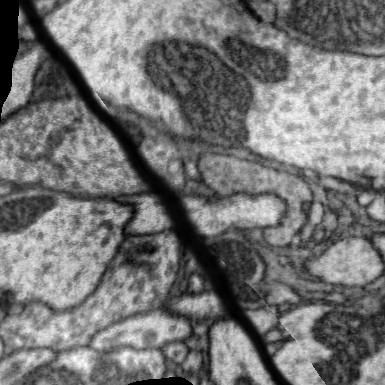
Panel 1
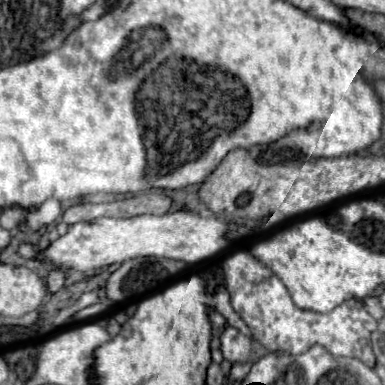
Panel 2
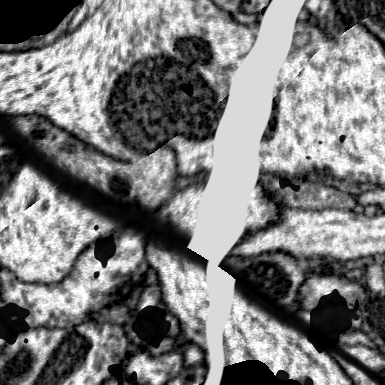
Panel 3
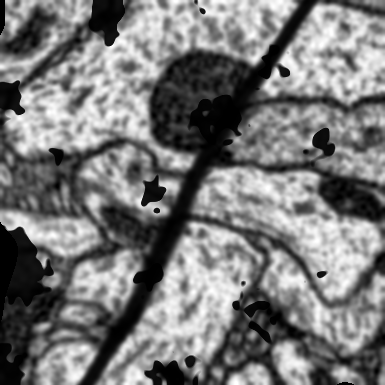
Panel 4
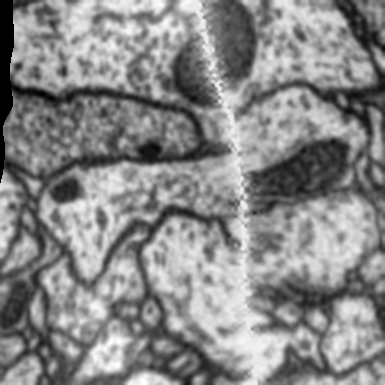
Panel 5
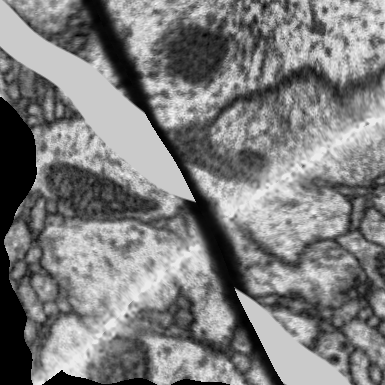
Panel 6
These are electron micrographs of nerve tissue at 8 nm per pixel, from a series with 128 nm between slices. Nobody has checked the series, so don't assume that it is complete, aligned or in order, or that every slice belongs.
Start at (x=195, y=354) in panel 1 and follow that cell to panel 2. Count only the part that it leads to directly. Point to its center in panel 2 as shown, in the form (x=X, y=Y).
(x=214, y=380)

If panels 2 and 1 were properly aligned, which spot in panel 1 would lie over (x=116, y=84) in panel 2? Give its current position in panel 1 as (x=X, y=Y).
(x=263, y=70)

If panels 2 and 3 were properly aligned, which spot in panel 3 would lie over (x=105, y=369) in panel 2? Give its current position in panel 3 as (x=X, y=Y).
(x=325, y=377)

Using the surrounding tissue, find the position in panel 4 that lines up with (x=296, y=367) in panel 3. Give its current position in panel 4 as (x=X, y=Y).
(x=118, y=374)

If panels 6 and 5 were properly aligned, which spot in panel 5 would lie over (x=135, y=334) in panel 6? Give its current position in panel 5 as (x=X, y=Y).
(x=295, y=320)

